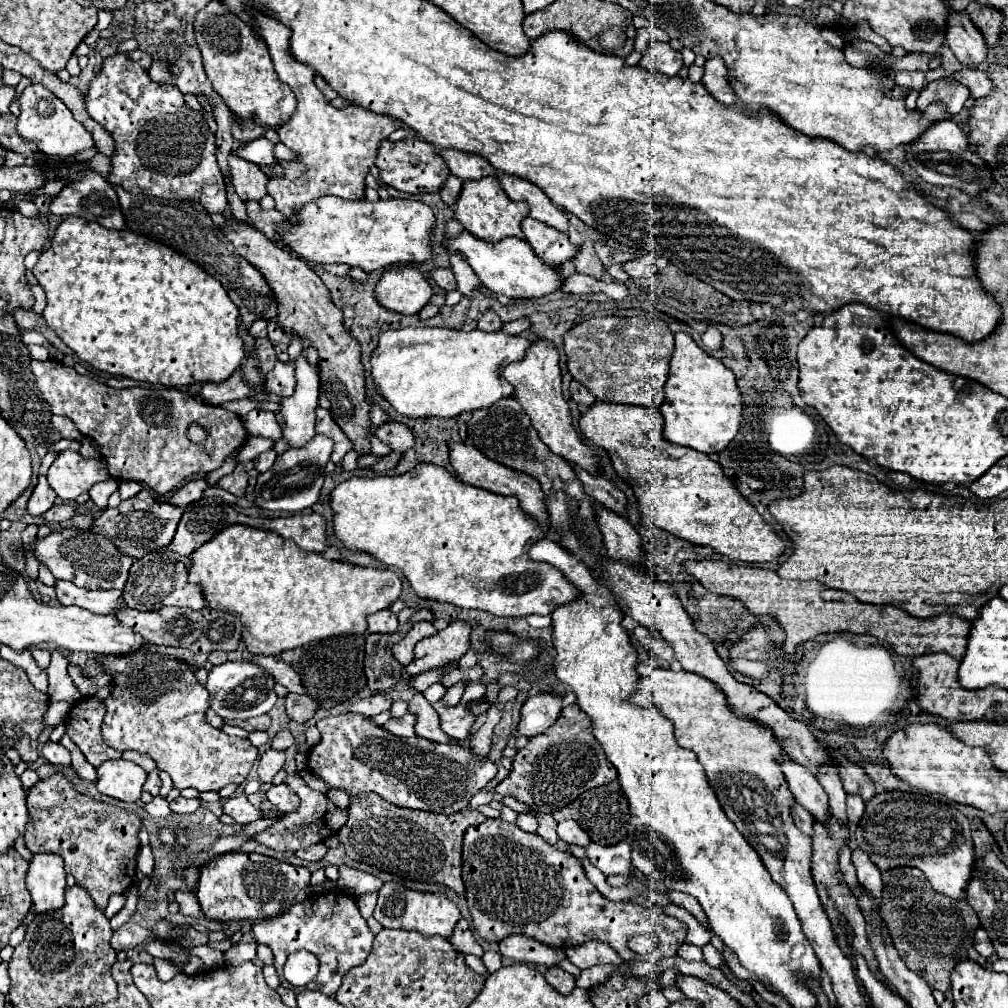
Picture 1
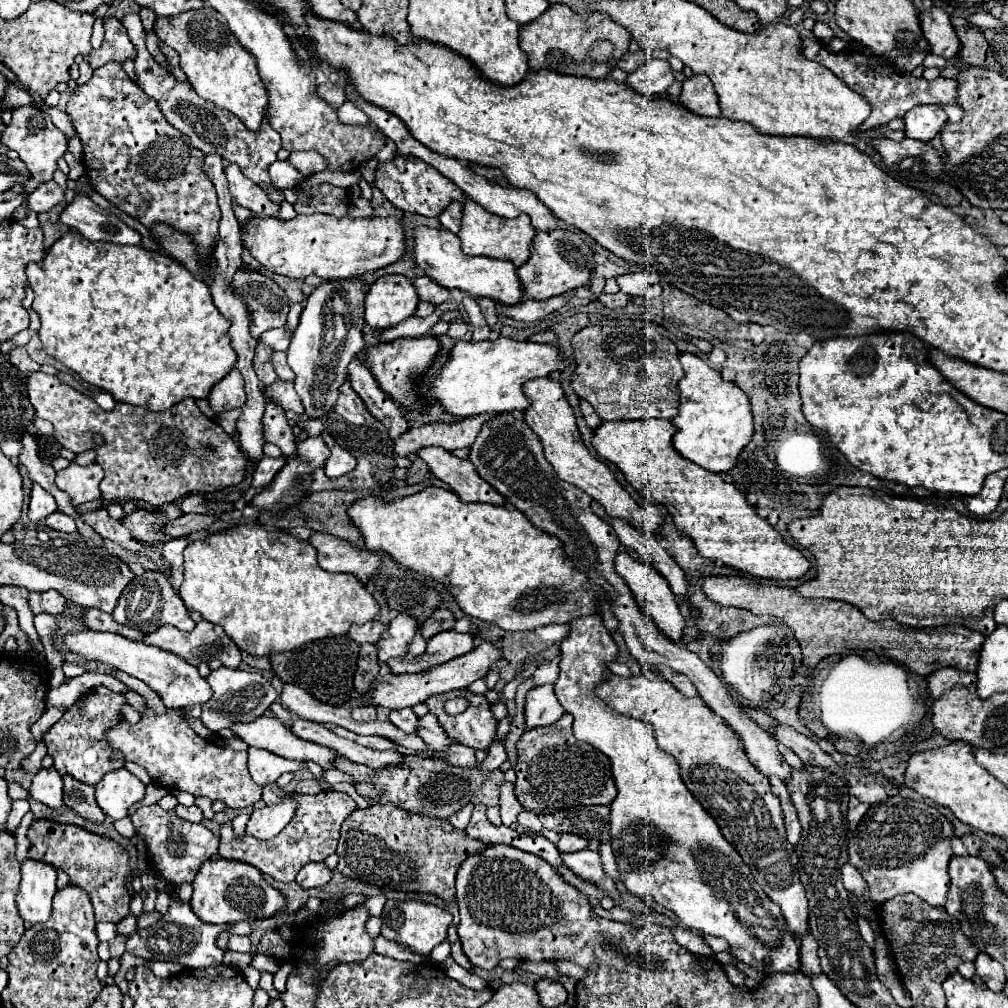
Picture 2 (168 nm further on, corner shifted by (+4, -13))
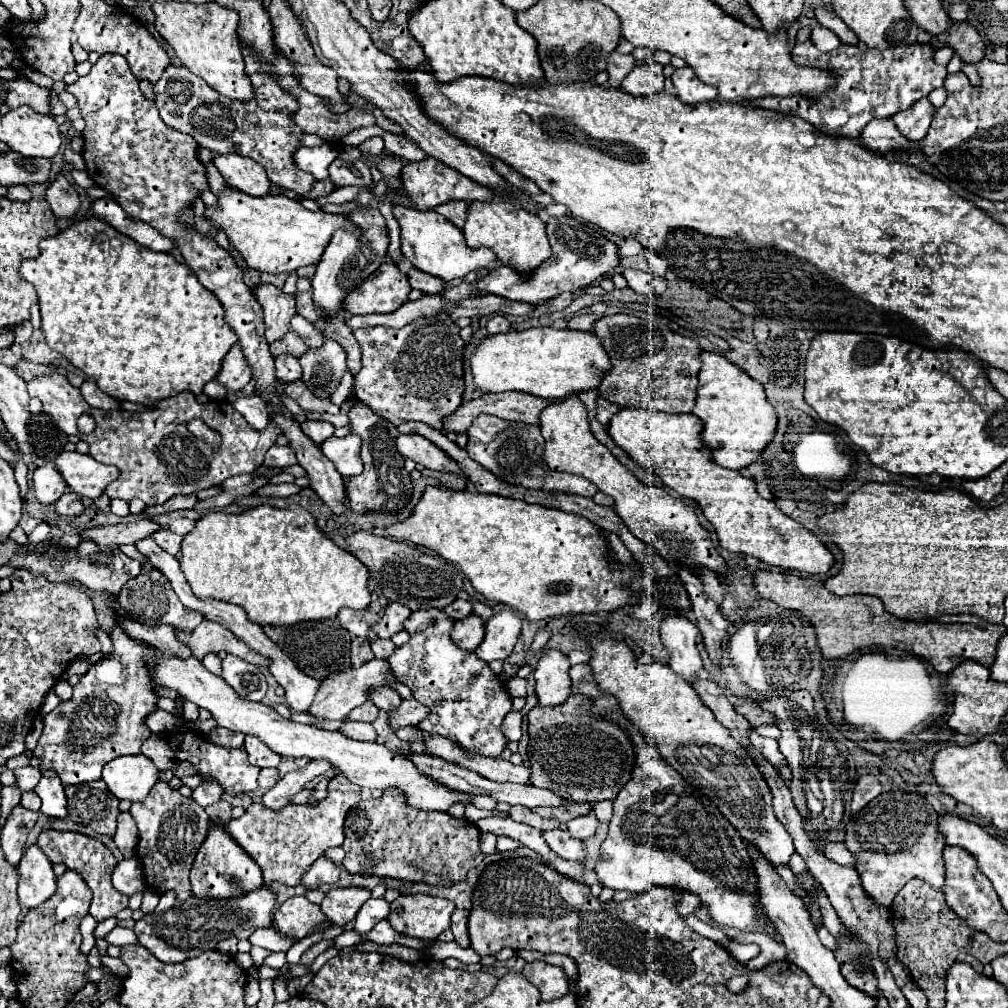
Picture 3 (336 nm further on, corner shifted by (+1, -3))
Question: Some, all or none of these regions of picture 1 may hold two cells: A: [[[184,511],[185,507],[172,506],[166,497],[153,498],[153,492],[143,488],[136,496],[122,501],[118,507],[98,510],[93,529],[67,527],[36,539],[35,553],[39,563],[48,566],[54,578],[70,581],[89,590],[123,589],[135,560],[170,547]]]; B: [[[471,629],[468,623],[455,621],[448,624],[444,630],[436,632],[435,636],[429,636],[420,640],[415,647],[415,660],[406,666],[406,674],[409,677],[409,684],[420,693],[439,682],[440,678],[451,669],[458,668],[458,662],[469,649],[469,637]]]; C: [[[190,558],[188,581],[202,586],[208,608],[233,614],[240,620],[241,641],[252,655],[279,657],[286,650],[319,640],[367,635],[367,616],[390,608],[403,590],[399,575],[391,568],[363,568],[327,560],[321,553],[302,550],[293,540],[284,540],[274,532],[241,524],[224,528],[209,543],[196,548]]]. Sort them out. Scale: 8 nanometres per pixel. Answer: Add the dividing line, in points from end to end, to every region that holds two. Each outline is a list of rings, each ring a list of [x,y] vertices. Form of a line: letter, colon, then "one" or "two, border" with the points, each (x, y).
A: two, border (92, 530), (102, 532), (120, 552), (129, 555), (134, 560)
B: two, border (457, 664), (454, 662), (435, 670), (423, 671), (409, 678)
C: one

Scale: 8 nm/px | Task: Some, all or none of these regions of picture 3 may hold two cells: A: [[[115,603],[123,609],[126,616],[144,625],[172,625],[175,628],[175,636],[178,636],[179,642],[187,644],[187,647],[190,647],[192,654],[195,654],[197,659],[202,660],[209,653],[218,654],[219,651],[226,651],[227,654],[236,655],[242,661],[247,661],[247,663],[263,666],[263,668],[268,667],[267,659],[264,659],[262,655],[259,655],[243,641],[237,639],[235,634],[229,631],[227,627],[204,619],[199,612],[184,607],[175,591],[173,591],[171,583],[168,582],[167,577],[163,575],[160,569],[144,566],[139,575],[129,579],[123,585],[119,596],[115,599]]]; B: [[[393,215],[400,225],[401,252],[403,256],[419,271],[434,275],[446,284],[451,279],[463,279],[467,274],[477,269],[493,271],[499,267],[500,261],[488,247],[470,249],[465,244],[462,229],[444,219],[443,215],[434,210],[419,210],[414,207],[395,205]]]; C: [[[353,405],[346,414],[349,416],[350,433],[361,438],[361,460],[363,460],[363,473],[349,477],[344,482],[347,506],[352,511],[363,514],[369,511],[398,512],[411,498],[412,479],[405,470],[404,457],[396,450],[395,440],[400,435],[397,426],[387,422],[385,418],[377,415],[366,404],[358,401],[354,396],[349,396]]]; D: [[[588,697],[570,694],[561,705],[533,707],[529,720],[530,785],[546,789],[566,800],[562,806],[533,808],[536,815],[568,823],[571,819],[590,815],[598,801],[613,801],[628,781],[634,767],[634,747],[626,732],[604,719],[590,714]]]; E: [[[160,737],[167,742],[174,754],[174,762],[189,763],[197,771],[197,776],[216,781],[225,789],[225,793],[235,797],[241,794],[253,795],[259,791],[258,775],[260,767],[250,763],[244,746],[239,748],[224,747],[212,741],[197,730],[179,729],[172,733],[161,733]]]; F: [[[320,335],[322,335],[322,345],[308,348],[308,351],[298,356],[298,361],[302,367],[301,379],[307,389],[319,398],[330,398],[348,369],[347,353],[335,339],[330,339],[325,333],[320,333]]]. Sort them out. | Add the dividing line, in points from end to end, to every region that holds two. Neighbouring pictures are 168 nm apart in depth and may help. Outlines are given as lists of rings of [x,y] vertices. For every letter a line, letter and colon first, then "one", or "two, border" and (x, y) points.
A: two, border (204, 620), (192, 630), (175, 628)
B: one
C: one
D: two, border (566, 801), (587, 801), (593, 804)
E: one
F: one

